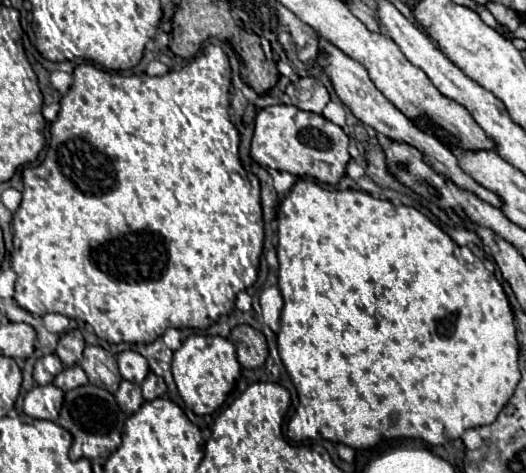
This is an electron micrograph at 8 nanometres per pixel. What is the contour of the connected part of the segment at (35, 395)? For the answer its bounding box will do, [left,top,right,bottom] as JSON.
[24,384,64,420]

